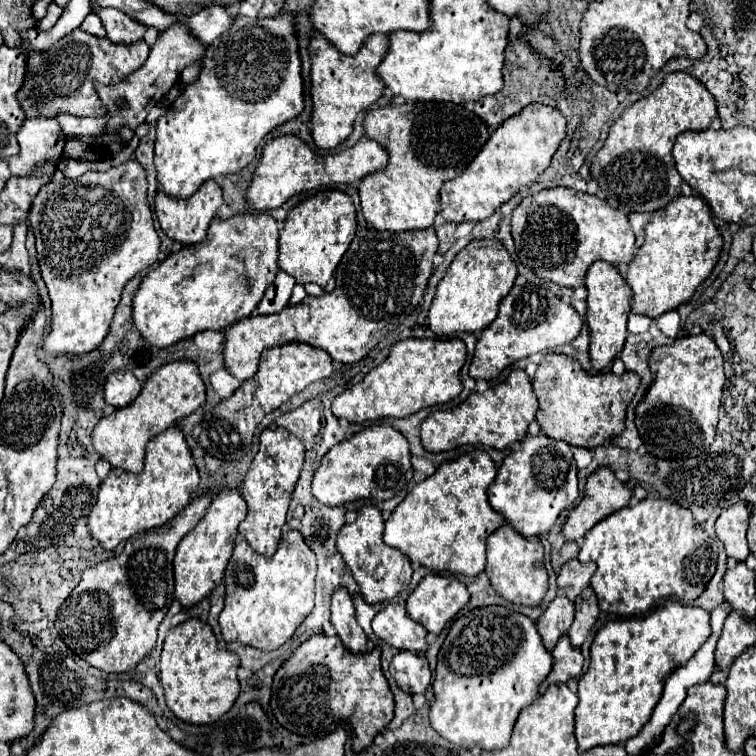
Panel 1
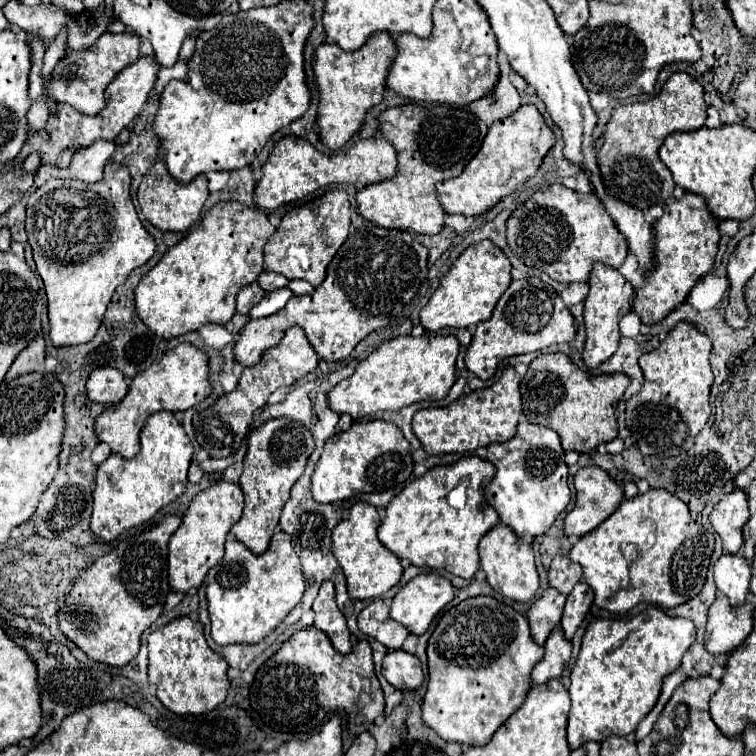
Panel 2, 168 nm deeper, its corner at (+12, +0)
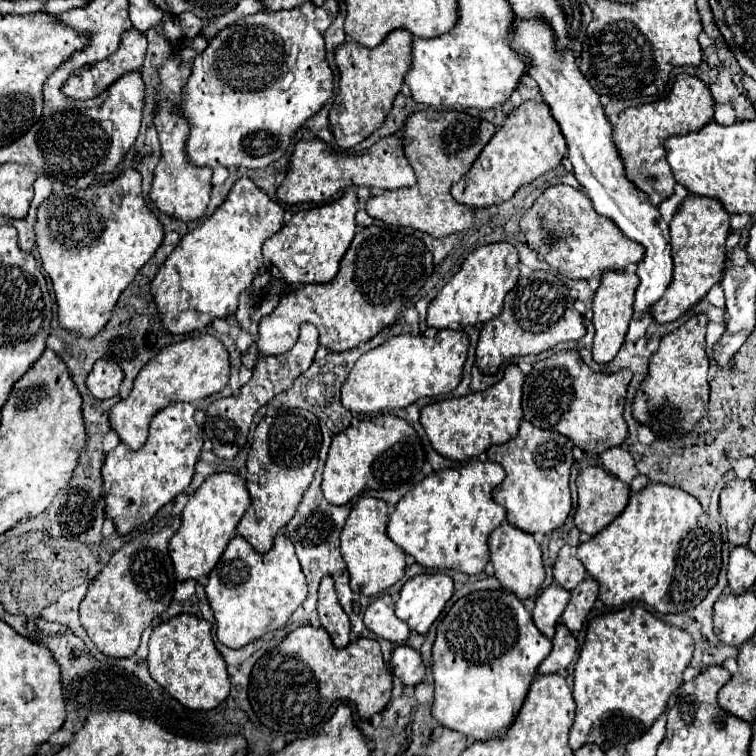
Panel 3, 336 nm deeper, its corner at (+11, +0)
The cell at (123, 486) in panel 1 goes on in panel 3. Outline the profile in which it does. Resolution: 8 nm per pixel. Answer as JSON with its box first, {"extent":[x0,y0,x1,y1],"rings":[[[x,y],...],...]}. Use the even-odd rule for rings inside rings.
{"extent":[105,402,203,534],"rings":[[[185,402],[165,406],[153,416],[149,438],[141,450],[133,452],[121,442],[105,456],[105,514],[115,522],[119,534],[129,534],[133,528],[149,522],[161,506],[173,502],[173,498],[185,492],[191,484],[193,468],[203,448],[203,438],[193,418],[195,410],[197,406]]]}

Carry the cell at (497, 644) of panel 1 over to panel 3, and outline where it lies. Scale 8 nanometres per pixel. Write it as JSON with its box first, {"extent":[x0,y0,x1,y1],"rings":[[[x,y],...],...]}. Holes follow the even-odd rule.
{"extent":[433,590,551,740],"rings":[[[477,590],[459,598],[445,618],[437,626],[437,638],[433,644],[433,678],[435,678],[435,702],[433,716],[469,740],[489,740],[503,736],[513,724],[527,696],[539,664],[549,656],[551,640],[533,624],[531,614],[523,602],[509,590]]]}

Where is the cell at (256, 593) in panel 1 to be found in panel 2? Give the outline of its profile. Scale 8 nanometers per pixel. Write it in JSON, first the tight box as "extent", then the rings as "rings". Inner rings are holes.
{"extent":[206,532,304,644],"rings":[[[276,532],[268,550],[260,556],[230,538],[224,558],[208,572],[206,596],[216,644],[258,644],[270,636],[304,596],[302,564],[290,544],[290,536]]]}

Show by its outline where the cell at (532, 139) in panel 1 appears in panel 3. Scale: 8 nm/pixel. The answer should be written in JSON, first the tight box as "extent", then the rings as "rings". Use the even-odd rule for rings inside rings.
{"extent":[451,100,565,208],"rings":[[[527,100],[511,116],[507,116],[505,124],[481,150],[467,176],[451,188],[453,198],[471,208],[487,208],[493,204],[501,204],[509,200],[521,186],[557,168],[565,152],[565,138],[561,134],[559,124],[547,110],[547,104],[539,100]]]}

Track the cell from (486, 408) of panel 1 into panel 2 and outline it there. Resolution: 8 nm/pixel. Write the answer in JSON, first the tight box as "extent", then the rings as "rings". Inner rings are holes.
{"extent":[412,366,522,454],"rings":[[[508,366],[498,382],[488,388],[474,390],[460,396],[450,406],[418,410],[412,420],[412,430],[428,454],[452,454],[452,452],[474,452],[480,446],[510,440],[516,434],[518,418],[522,414],[522,395],[518,388],[520,376]]]}

